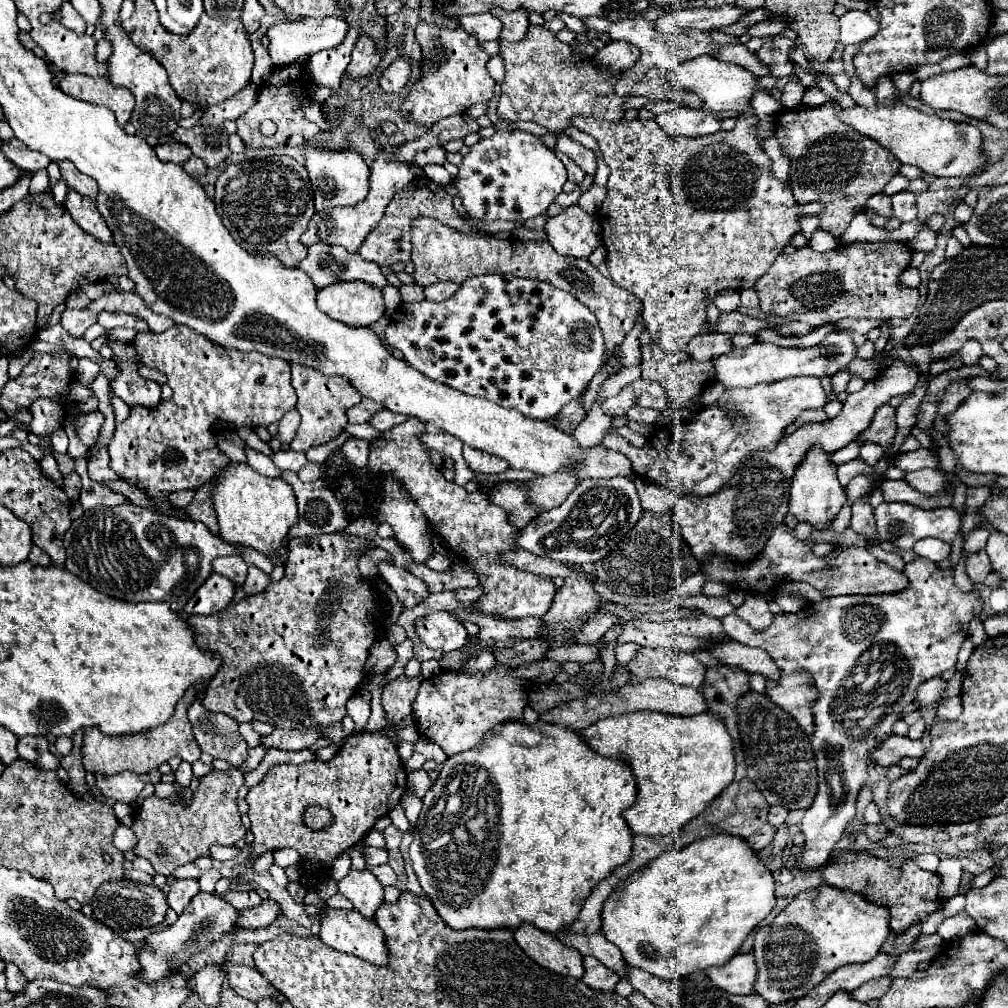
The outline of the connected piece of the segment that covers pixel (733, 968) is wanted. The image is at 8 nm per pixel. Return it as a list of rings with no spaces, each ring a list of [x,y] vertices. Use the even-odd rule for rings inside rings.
[[[736,954],[724,966],[706,970],[708,978],[722,990],[732,994],[750,994],[756,978],[756,962],[752,954]]]

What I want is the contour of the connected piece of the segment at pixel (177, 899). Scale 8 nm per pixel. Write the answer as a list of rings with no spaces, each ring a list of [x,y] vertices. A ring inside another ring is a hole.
[[[176,880],[170,884],[170,892],[168,892],[168,904],[174,912],[182,912],[190,900],[198,894],[198,880]]]

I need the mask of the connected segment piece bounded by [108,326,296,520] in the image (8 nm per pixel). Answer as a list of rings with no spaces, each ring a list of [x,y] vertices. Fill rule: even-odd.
[[[172,326],[170,330],[166,330],[166,332],[162,332],[162,334],[156,334],[156,332],[140,332],[132,344],[136,346],[136,352],[140,354],[144,366],[156,368],[156,370],[160,370],[160,372],[164,372],[164,374],[168,376],[168,384],[170,384],[170,388],[174,390],[174,396],[172,396],[172,400],[162,401],[156,408],[147,409],[139,405],[130,408],[129,417],[124,420],[122,424],[116,426],[116,432],[114,432],[114,438],[112,438],[112,446],[108,446],[108,450],[110,450],[110,468],[112,468],[122,480],[126,480],[128,484],[132,484],[134,488],[140,488],[148,498],[152,498],[152,500],[154,500],[154,512],[160,512],[160,514],[162,514],[162,510],[164,510],[166,516],[174,516],[174,518],[180,518],[180,520],[188,520],[186,508],[174,506],[174,504],[168,500],[168,496],[170,496],[172,492],[176,492],[176,490],[190,490],[190,488],[196,490],[196,488],[200,488],[200,486],[202,486],[204,482],[208,482],[216,472],[220,472],[220,468],[224,468],[224,466],[230,464],[230,458],[228,458],[228,456],[218,448],[218,444],[216,444],[218,432],[220,432],[222,424],[226,424],[228,428],[256,428],[256,426],[280,422],[280,418],[282,418],[288,410],[292,410],[292,408],[296,406],[296,390],[294,390],[292,384],[290,384],[290,366],[288,366],[286,360],[270,358],[270,356],[264,356],[264,354],[260,354],[260,352],[230,350],[230,354],[228,354],[228,350],[220,350],[218,346],[210,344],[210,340],[208,340],[206,336],[202,336],[202,334],[198,334],[198,332],[192,332],[192,328],[188,328],[188,326]]]

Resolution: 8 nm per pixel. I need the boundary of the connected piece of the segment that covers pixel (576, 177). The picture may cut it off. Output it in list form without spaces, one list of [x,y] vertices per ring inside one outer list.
[[[554,148],[552,152],[556,152],[556,156],[564,162],[564,166],[566,166],[566,170],[568,170],[568,180],[572,180],[572,182],[576,182],[576,184],[580,184],[582,180],[584,180],[584,172],[568,158],[568,156],[564,156],[558,148]]]

